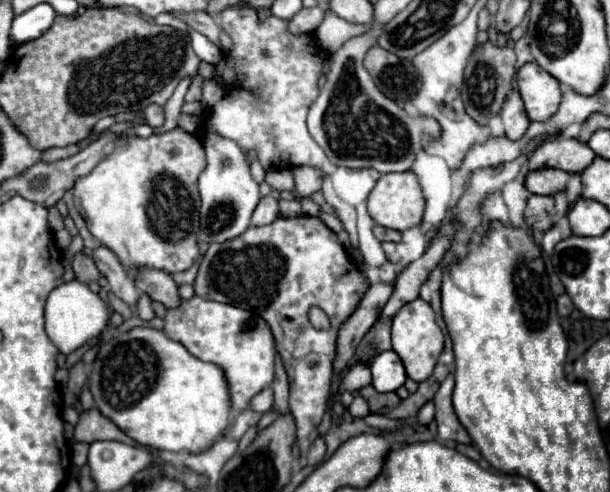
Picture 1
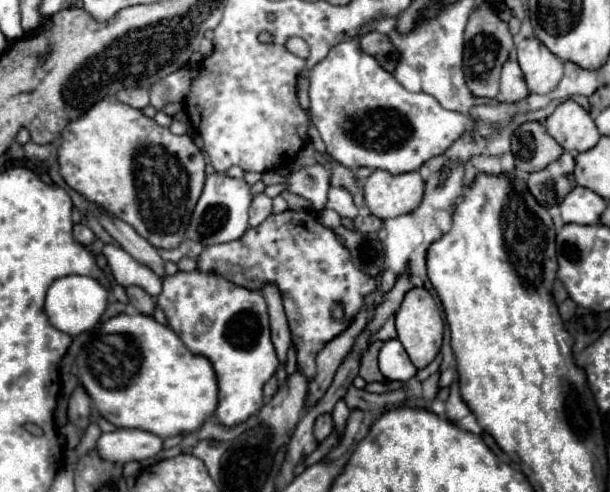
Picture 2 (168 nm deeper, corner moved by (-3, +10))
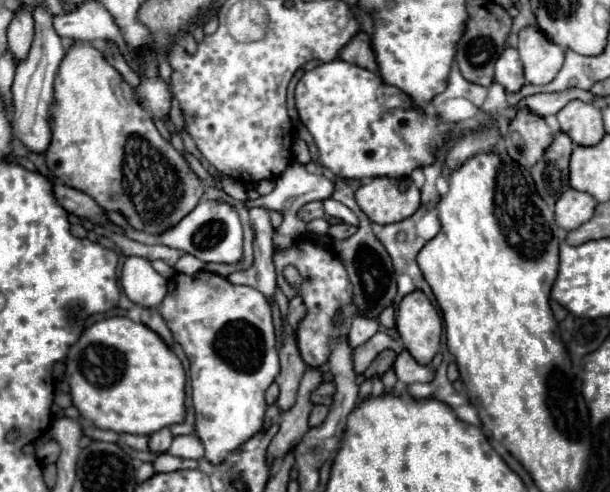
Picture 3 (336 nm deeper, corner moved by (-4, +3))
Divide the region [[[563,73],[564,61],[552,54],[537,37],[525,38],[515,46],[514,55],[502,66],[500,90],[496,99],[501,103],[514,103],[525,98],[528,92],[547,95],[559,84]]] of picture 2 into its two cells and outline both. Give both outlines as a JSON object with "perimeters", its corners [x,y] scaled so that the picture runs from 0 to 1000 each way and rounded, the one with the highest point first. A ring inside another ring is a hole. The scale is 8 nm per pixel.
{"perimeters":[[[[880,75],[851,85],[843,114],[859,150],[866,187],[897,193],[920,165],[925,124],[905,110]]],[[[841,112],[823,134],[820,183],[813,201],[818,207],[843,209],[866,193],[859,150]]]]}

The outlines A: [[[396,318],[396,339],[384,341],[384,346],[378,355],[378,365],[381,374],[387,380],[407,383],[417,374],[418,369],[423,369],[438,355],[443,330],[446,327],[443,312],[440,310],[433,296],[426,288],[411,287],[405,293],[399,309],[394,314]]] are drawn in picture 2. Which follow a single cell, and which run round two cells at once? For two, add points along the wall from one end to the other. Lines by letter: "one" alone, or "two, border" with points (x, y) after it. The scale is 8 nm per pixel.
A: two, border (397, 337), (404, 347), (408, 358), (417, 369)

